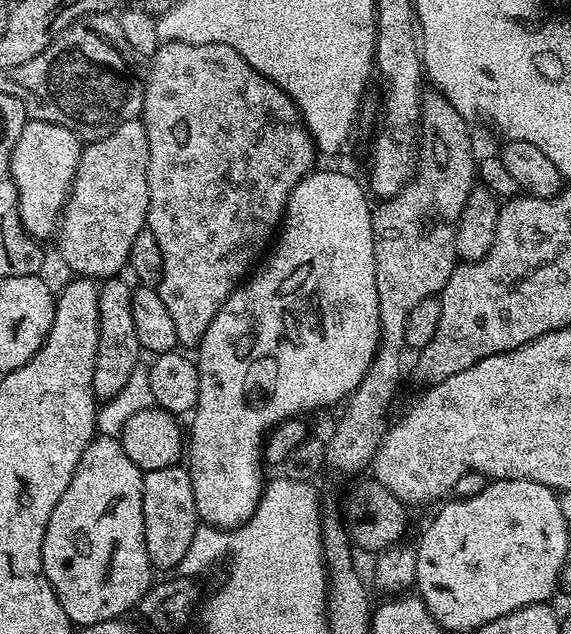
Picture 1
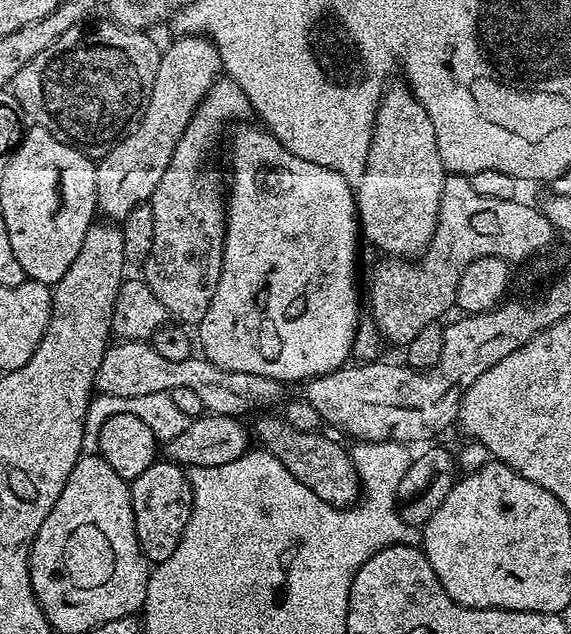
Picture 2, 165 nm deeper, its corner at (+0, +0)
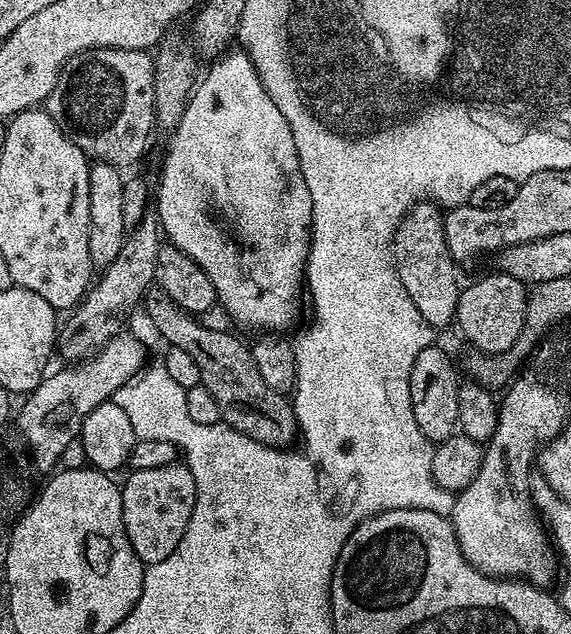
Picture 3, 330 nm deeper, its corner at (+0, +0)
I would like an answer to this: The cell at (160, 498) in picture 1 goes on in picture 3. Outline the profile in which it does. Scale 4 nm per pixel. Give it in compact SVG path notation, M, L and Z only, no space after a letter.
M183 462L158 466L154 470L132 470L127 474L128 481L123 481L120 490L126 538L130 538L134 554L145 566L157 564L174 554L174 546L178 546L182 534L186 534L196 505L196 483Z

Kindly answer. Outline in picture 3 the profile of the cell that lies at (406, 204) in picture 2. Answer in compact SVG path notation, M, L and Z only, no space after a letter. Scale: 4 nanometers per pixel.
M418 202L404 216L396 230L394 263L396 275L402 278L410 302L418 306L418 314L422 314L424 321L434 330L451 325L456 318L462 281L456 273L458 265L446 246L444 217L435 203Z

